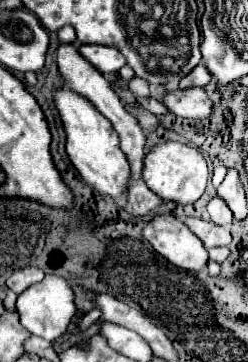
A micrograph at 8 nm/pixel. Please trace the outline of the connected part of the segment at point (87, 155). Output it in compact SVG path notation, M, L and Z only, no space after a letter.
M69 89L55 91L55 105L59 109L59 115L67 133L65 149L71 163L75 165L79 175L85 179L85 183L89 183L95 191L99 191L101 195L113 201L119 201L125 195L125 189L129 187L131 169L125 153L119 147L119 135L111 127L109 119L105 119L87 99L83 99L81 95Z

